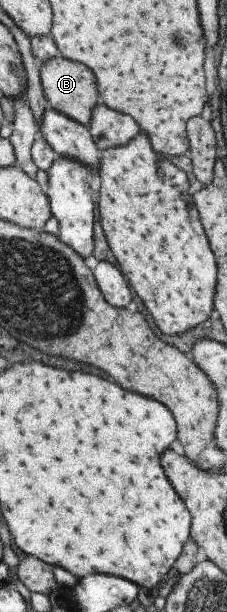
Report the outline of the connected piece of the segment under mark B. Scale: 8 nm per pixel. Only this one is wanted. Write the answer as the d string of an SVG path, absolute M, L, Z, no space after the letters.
M60 56L41 62L39 79L51 108L86 127L91 117L92 107L99 102L94 73L84 64Z

